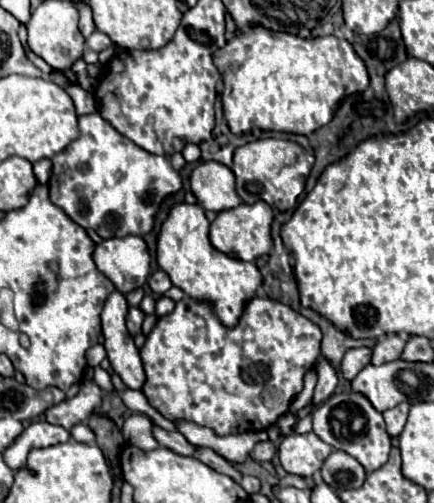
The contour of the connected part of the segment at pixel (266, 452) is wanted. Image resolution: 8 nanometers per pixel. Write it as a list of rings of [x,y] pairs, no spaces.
[[[265,441],[265,443],[257,443],[251,457],[261,463],[261,461],[271,461],[275,457],[275,453],[277,453],[277,447],[271,441]]]

